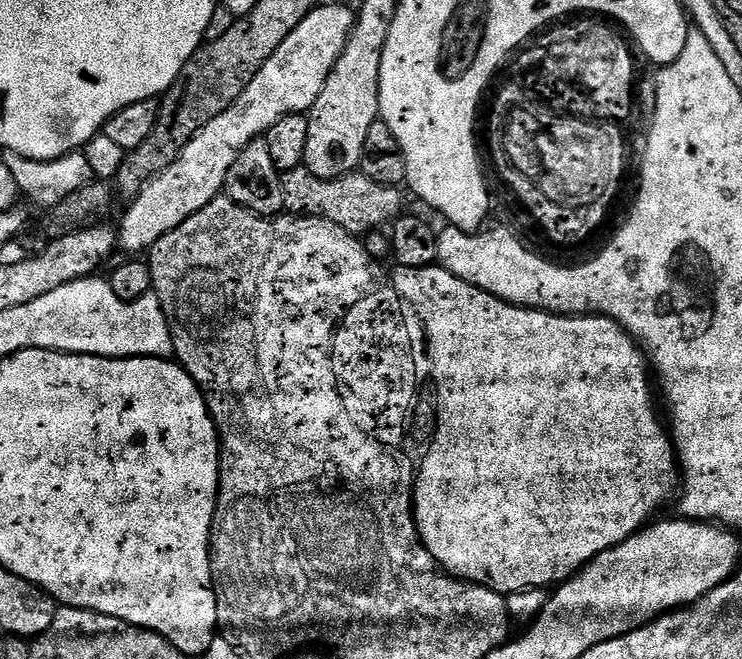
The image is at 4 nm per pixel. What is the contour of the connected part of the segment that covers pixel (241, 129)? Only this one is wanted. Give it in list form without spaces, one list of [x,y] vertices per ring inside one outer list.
[[[323,4],[313,8],[311,14],[302,18],[302,22],[298,22],[298,26],[292,31],[290,38],[286,38],[286,42],[282,42],[282,46],[278,46],[278,50],[274,50],[274,54],[270,54],[270,58],[264,63],[262,70],[258,70],[258,74],[246,86],[246,90],[242,90],[242,94],[230,106],[230,110],[218,114],[218,118],[214,118],[214,122],[210,122],[210,126],[203,128],[187,144],[180,157],[166,171],[141,188],[136,199],[127,205],[128,213],[125,214],[120,228],[118,227],[118,244],[121,249],[125,248],[128,254],[147,253],[156,245],[158,238],[162,238],[166,234],[170,234],[170,230],[182,226],[182,222],[186,222],[186,218],[198,214],[198,210],[202,210],[202,206],[206,206],[215,196],[224,192],[224,183],[230,174],[230,166],[234,166],[234,158],[238,158],[240,151],[250,141],[261,139],[271,130],[274,122],[280,120],[280,117],[307,113],[308,109],[314,106],[314,102],[318,102],[318,94],[322,94],[322,86],[326,86],[326,78],[334,70],[334,66],[350,38],[354,23],[353,9],[351,12],[350,9],[343,8],[340,4]]]

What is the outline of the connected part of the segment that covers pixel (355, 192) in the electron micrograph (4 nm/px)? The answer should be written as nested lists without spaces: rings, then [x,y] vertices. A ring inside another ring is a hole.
[[[301,166],[280,177],[282,204],[289,213],[329,220],[334,222],[334,226],[342,226],[342,230],[357,238],[383,229],[383,224],[391,225],[401,215],[404,196],[400,191],[399,187],[382,186],[374,182],[374,178],[366,178],[359,170],[342,178],[323,180]]]

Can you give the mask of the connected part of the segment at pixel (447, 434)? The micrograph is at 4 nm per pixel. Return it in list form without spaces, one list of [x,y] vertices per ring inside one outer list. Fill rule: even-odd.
[[[439,266],[397,267],[395,271],[393,276],[391,273],[390,283],[407,315],[412,315],[412,321],[407,325],[410,340],[417,344],[422,362],[426,362],[430,369],[430,379],[439,383],[438,434],[434,434],[433,445],[428,448],[420,471],[416,473],[412,507],[420,541],[444,571],[458,580],[468,580],[501,594],[548,590],[576,575],[598,554],[626,542],[626,538],[640,531],[657,515],[655,512],[660,504],[677,495],[682,472],[669,429],[662,416],[660,421],[652,401],[652,388],[648,385],[650,365],[640,345],[618,321],[599,314],[561,316],[555,312],[541,312],[539,308],[519,308],[499,300],[494,294],[486,294],[486,290],[478,290],[478,286],[470,286],[470,282],[462,282]]]

